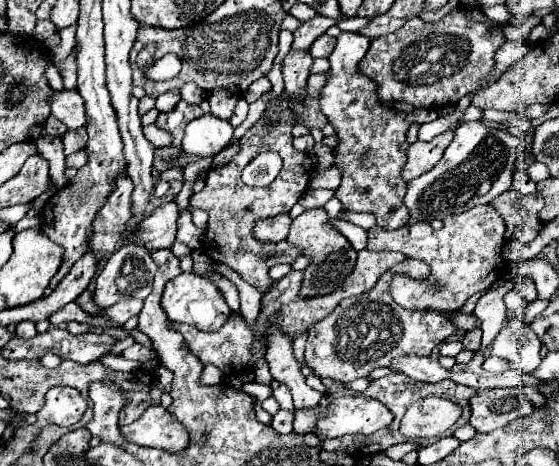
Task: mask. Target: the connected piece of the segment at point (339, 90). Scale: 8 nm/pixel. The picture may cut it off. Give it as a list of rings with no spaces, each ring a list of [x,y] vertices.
[[[340,33],[336,49],[328,57],[330,75],[320,93],[320,109],[328,117],[328,123],[336,129],[338,145],[334,147],[334,167],[342,171],[342,183],[336,197],[348,211],[372,213],[382,229],[400,229],[410,221],[404,205],[406,181],[400,177],[400,169],[406,161],[406,131],[412,123],[428,123],[438,115],[434,109],[416,109],[408,115],[380,103],[376,99],[376,85],[360,75],[358,65],[370,47],[370,39],[360,33]]]

